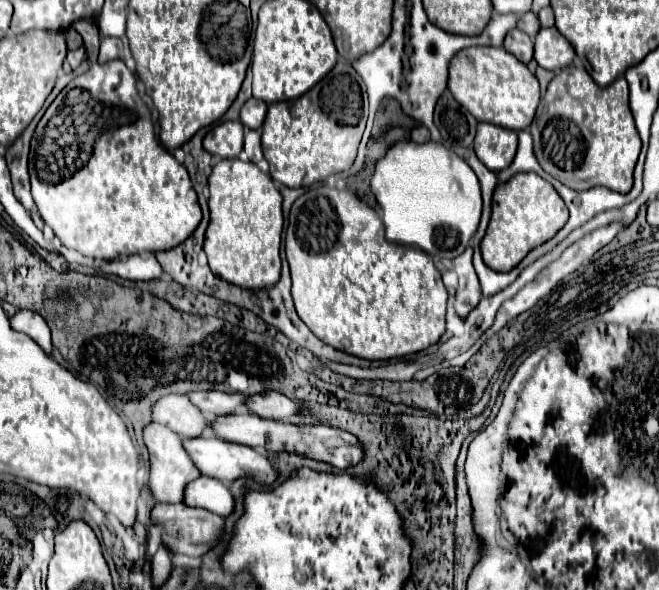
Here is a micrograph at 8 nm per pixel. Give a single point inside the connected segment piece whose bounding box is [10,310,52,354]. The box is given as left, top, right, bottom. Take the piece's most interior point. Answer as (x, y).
(27, 321)

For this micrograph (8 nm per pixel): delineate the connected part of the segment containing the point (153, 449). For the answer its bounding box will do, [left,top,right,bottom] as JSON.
[144,422,200,504]

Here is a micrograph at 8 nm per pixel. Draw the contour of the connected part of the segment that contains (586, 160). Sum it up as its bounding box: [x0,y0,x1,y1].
[530,66,642,194]

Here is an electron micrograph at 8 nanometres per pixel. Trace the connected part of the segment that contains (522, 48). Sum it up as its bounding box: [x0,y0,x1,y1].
[504,28,534,64]

